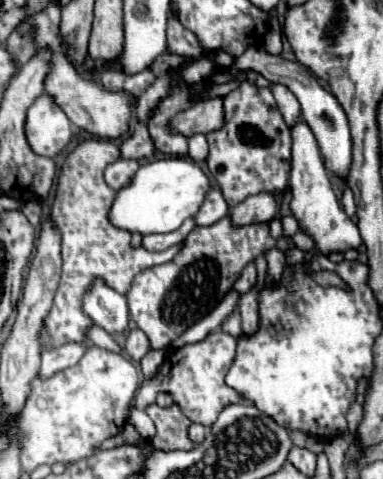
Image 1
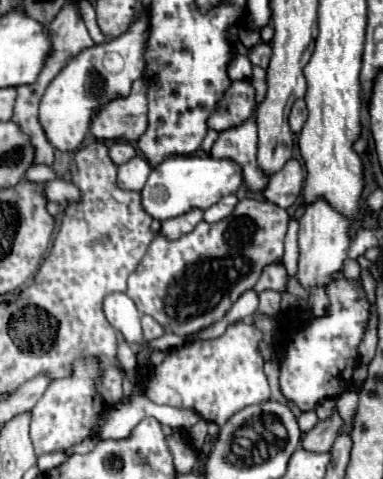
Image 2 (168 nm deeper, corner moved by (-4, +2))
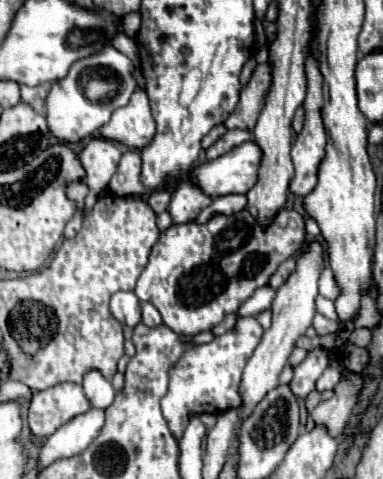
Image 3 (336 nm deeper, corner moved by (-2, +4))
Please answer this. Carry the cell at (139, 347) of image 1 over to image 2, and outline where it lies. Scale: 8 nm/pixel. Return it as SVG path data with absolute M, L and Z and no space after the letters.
M143 316L141 318L141 324L143 324L143 336L145 336L145 340L149 342L149 340L155 340L155 338L161 338L163 336L163 328L153 320L153 318L149 318L149 316Z

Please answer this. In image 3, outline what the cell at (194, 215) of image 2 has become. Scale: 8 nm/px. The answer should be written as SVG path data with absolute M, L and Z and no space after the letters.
M183 180L177 184L171 204L169 204L169 214L173 216L175 224L185 224L191 222L199 216L203 208L207 208L213 202L211 196L207 196L195 182Z

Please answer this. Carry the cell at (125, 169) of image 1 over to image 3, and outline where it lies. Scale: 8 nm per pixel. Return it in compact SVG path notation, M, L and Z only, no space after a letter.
M127 150L121 156L121 162L117 166L117 172L113 174L109 188L117 196L129 196L129 194L141 194L143 184L139 180L141 174L141 154L137 150Z

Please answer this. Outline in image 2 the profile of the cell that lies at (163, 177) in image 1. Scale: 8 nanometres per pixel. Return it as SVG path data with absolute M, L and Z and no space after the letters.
M169 156L151 168L149 180L141 190L141 206L151 218L163 222L183 216L193 208L207 210L219 202L221 196L233 194L241 184L241 170L235 162L215 160L211 156Z

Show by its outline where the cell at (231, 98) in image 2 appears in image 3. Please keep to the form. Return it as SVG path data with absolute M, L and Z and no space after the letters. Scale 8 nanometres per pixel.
M263 62L255 68L251 76L251 84L247 84L241 92L237 110L225 120L225 126L241 128L241 130L253 130L259 118L259 112L265 104L265 96L271 88L271 64Z

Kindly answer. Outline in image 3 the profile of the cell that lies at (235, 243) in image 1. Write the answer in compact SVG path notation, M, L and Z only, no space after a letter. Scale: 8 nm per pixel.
M249 210L235 216L213 216L207 224L173 224L161 232L157 244L151 250L149 264L141 272L135 294L141 302L151 302L163 316L163 322L177 334L199 334L215 328L229 312L237 312L239 306L261 286L269 284L281 262L299 254L305 248L305 220L297 210L281 210L273 224L263 230Z

